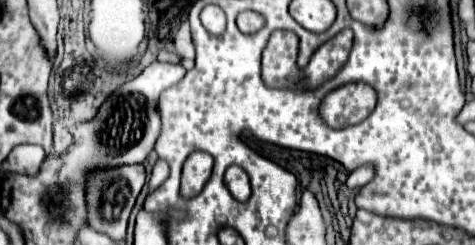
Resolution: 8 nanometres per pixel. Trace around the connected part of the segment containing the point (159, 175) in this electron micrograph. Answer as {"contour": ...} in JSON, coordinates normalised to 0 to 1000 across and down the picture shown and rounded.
{"contour":[[[333,649],[328,673],[324,673],[324,690],[320,690],[320,722],[316,722],[316,739],[312,739],[316,788],[328,780],[328,763],[337,763],[337,755],[349,739],[349,722],[354,722],[354,673],[349,673],[341,649]]]}

